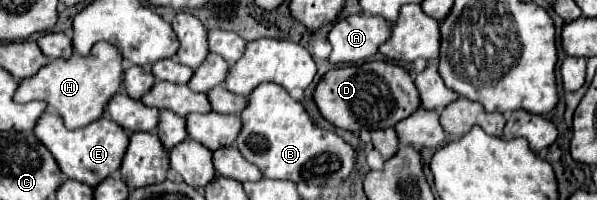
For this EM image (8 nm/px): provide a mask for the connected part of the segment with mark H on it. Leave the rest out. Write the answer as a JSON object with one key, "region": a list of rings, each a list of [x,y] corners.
{"region":[[[96,43],[88,57],[72,55],[70,59],[50,61],[36,77],[20,81],[20,89],[16,91],[16,101],[48,101],[50,109],[64,117],[68,129],[86,127],[92,121],[104,115],[106,103],[120,91],[122,87],[122,53],[118,47],[110,43]]]}

